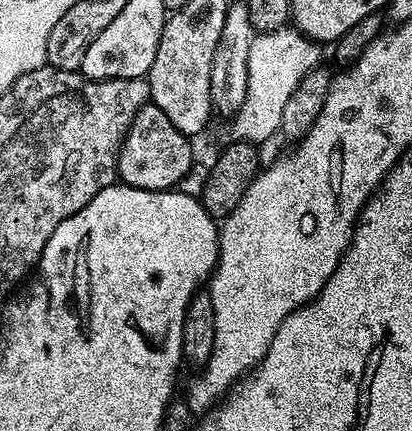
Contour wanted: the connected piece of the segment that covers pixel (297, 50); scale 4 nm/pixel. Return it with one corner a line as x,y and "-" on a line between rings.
287,26
275,32
259,32
248,50
248,94
238,112
233,113
234,140
247,140
249,144
262,146
265,140
277,137
284,106
302,79
319,67
322,52
315,41
302,35
297,28

